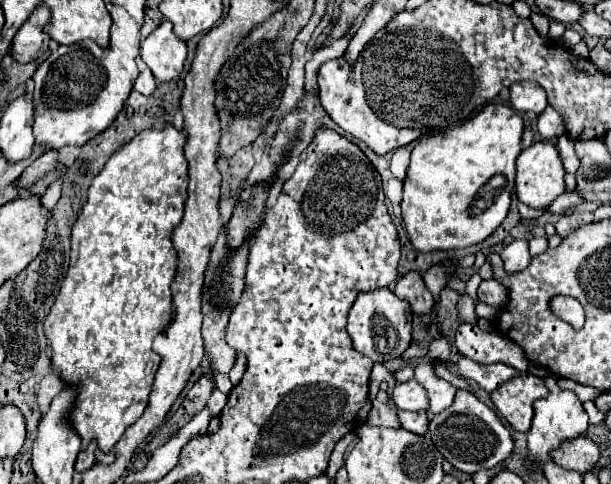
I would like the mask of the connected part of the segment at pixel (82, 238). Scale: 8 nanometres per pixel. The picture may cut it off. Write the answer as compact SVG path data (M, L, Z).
M167 123L163 129L145 129L141 131L137 137L133 137L129 143L125 143L121 149L117 149L111 159L107 161L107 165L103 167L103 171L93 179L91 187L89 187L89 195L87 195L87 203L81 211L81 215L77 217L77 223L73 225L73 239L71 239L71 261L69 261L69 269L67 269L67 275L63 279L63 285L61 285L61 291L57 295L57 301L55 305L51 307L47 319L45 319L45 335L51 343L51 349L53 349L53 367L61 373L61 379L65 383L79 383L81 389L79 389L79 395L77 395L77 401L75 401L75 407L73 407L73 415L71 415L71 423L73 423L73 429L81 435L83 439L83 447L89 445L91 439L97 439L99 443L99 449L101 451L111 451L113 445L121 439L121 435L125 433L125 429L129 429L145 411L147 407L147 399L149 399L149 393L151 393L151 385L153 385L153 379L155 379L155 373L159 369L159 363L161 363L161 357L157 353L153 353L151 349L151 341L157 333L161 333L169 323L171 323L171 317L173 317L173 295L171 295L171 283L175 281L175 275L177 275L177 251L173 247L173 241L171 241L171 235L173 235L173 229L179 225L181 221L181 215L183 215L183 203L187 199L187 181L189 181L189 175L187 175L187 159L183 155L183 145L187 143L187 135L185 131L179 131L175 129L173 123Z

